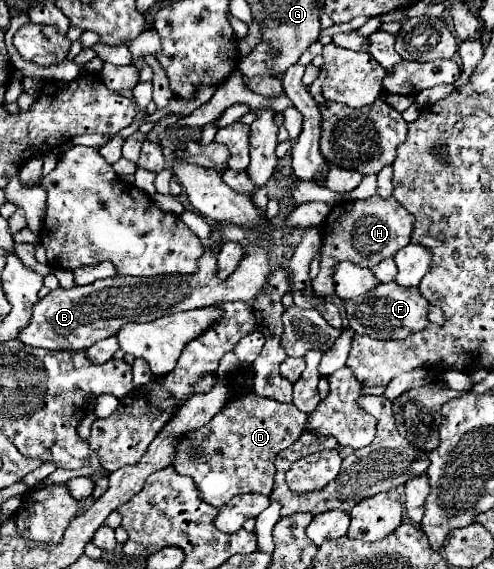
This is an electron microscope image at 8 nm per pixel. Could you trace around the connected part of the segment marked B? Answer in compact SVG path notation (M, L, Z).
M214 223L210 241L212 247L204 247L198 259L198 271L190 275L156 275L156 277L112 277L100 279L84 287L54 289L32 307L32 317L26 327L18 331L18 341L42 347L48 351L78 351L88 349L100 339L116 333L128 321L148 323L168 313L180 313L214 305L218 301L252 301L268 283L272 273L268 253L259 245L251 244L237 269L226 279L218 277L218 251L222 247L222 225Z

